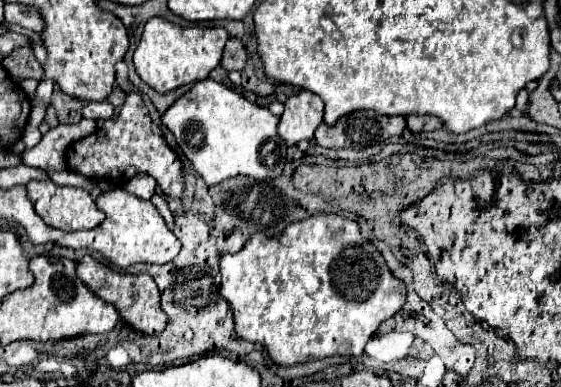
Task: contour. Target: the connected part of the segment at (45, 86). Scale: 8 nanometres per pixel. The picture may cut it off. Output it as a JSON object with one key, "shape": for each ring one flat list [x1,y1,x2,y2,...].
{"shape":[[53,79,41,81,41,83,39,83,39,87,37,87,37,97,39,97,39,99,43,99,45,103,49,103,49,101,51,101,51,93,53,93,53,85,55,85,55,81,53,81]]}

